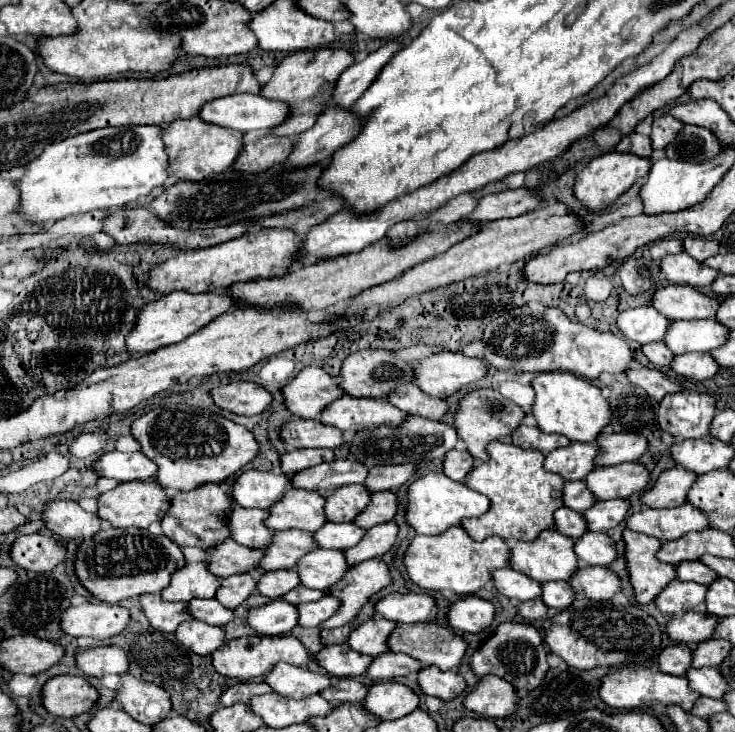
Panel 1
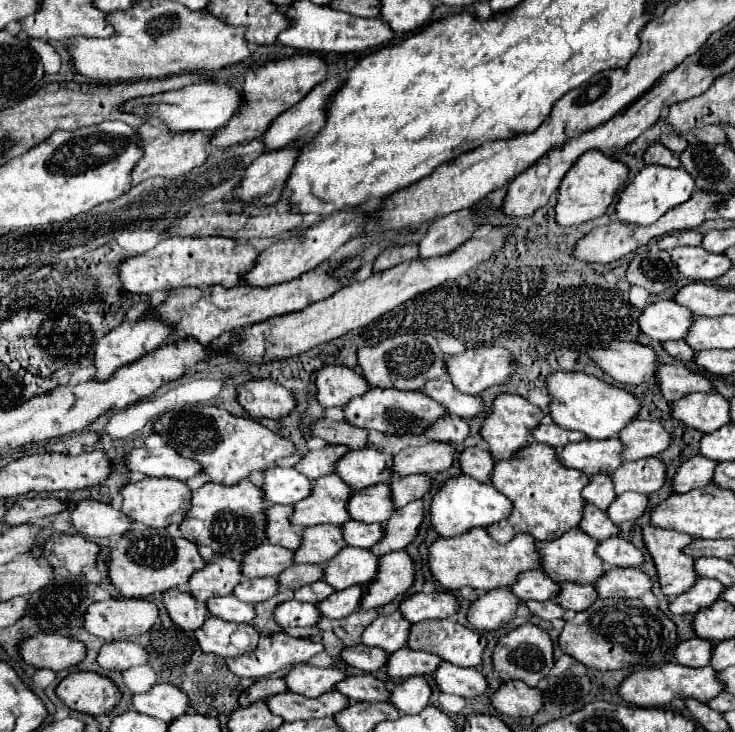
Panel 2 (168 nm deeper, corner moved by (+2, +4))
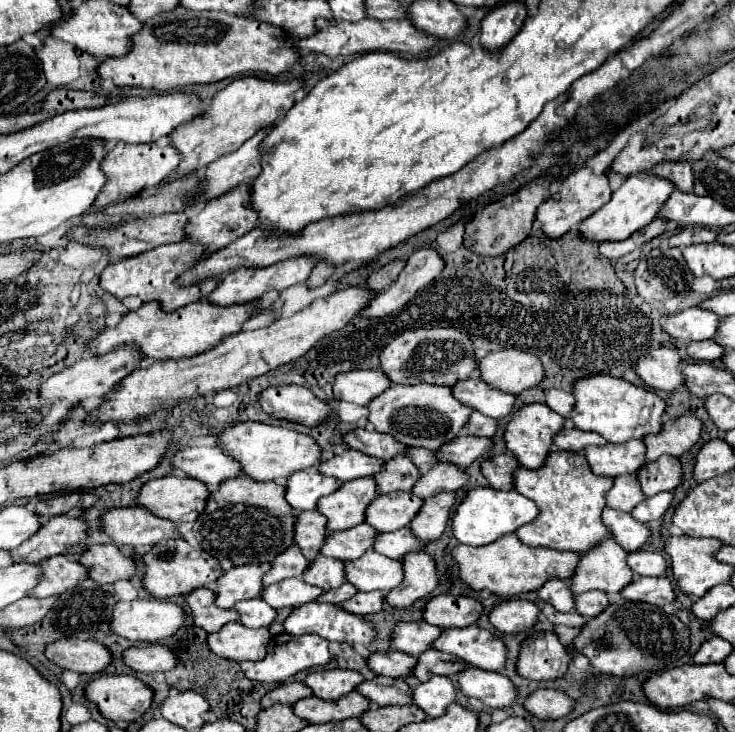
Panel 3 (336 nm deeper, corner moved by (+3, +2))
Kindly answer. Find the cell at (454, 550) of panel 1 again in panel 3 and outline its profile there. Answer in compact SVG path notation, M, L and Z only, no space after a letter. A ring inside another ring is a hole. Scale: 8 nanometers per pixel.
M516 535L500 537L494 545L484 545L484 547L458 545L452 551L452 557L460 565L460 577L468 587L472 587L474 591L488 589L504 599L512 599L522 593L538 591L550 579L568 581L574 575L576 565L580 561L580 553L576 551L554 551L554 549L528 547L522 541L518 541Z

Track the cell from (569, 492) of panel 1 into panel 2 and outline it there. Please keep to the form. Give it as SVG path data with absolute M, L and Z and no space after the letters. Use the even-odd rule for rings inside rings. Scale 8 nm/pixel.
M607 475L589 477L589 483L583 487L581 495L583 495L583 499L597 505L599 509L607 509L611 505L611 501L617 497L611 487L611 479L607 479Z

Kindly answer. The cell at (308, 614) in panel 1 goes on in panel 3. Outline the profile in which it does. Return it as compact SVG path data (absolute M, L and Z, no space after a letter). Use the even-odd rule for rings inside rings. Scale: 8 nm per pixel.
M370 591L370 593L358 593L354 599L346 601L346 605L342 605L346 611L356 613L356 615L368 615L368 613L380 613L386 605L386 593L378 593L378 591Z

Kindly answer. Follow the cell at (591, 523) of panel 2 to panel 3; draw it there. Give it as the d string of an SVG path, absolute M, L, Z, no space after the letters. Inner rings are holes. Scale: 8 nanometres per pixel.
M606 509L604 513L606 525L610 525L610 531L614 531L614 539L618 545L622 545L626 551L638 551L650 537L650 527L642 521L636 521L630 513Z

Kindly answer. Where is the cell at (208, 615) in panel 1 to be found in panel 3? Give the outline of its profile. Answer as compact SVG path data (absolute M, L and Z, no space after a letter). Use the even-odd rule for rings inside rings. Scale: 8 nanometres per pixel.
M260 597L254 601L242 601L242 605L236 605L236 609L240 613L240 623L246 627L252 627L252 629L270 627L278 615L276 609L270 607Z

